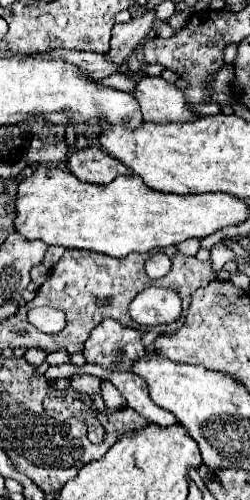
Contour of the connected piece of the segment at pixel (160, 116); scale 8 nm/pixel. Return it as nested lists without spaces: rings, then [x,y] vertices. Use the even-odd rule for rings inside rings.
[[[141,77],[135,87],[135,99],[139,101],[143,119],[147,123],[171,123],[191,121],[195,115],[189,111],[183,91],[177,85],[167,83],[163,77]]]

